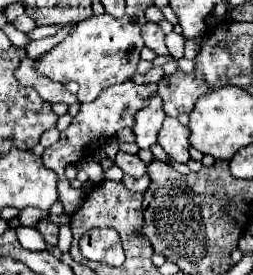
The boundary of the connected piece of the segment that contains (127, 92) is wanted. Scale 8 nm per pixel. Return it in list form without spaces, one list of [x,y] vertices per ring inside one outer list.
[[[125,81],[121,85],[113,85],[111,89],[103,89],[103,93],[99,93],[99,97],[95,101],[81,105],[79,113],[73,117],[73,123],[61,133],[61,139],[55,145],[51,145],[49,149],[45,149],[45,153],[41,155],[43,163],[63,179],[65,165],[71,165],[77,159],[83,159],[85,157],[83,151],[89,151],[89,149],[95,151],[107,139],[115,137],[119,129],[133,127],[135,125],[135,113],[139,109],[143,109],[143,105],[147,105],[149,97],[153,97],[155,93],[157,93],[157,83],[137,85],[135,81]]]

